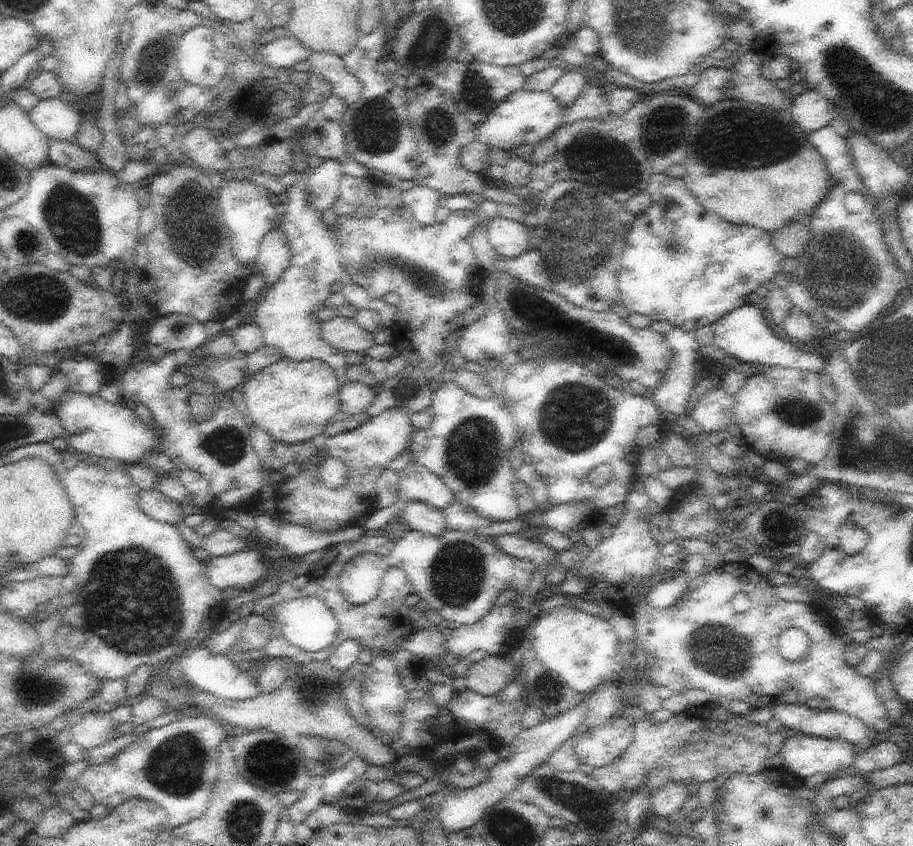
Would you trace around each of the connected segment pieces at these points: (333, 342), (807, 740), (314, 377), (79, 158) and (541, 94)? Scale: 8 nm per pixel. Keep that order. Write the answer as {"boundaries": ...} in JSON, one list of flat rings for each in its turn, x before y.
{"boundaries":[[[324,313,321,320,321,334,323,339,333,347,348,352,354,351,363,355,374,346,374,335,364,330,354,317,344,317,333,313]],[[804,733,787,738,779,753,782,757,782,767,803,780,807,776,818,773,822,773,827,777,833,777,853,772,853,764,858,754,851,743,845,740,837,738,827,739]],[[284,357,248,378,238,395,246,402,246,417,255,430,266,431,274,441,300,444,323,433,326,425,341,410,340,389,341,384,335,372,324,361,318,359,294,361]],[[48,139,49,157,55,165,66,167,75,171,90,169,99,171,106,169,97,159,95,153,88,152,76,141,61,141]],[[522,89,508,95,488,114,487,119,475,126,476,136,480,142,492,148,502,148,513,152,522,144,535,145,542,139,554,136,565,123,567,109,552,96,550,91,527,91]]]}

